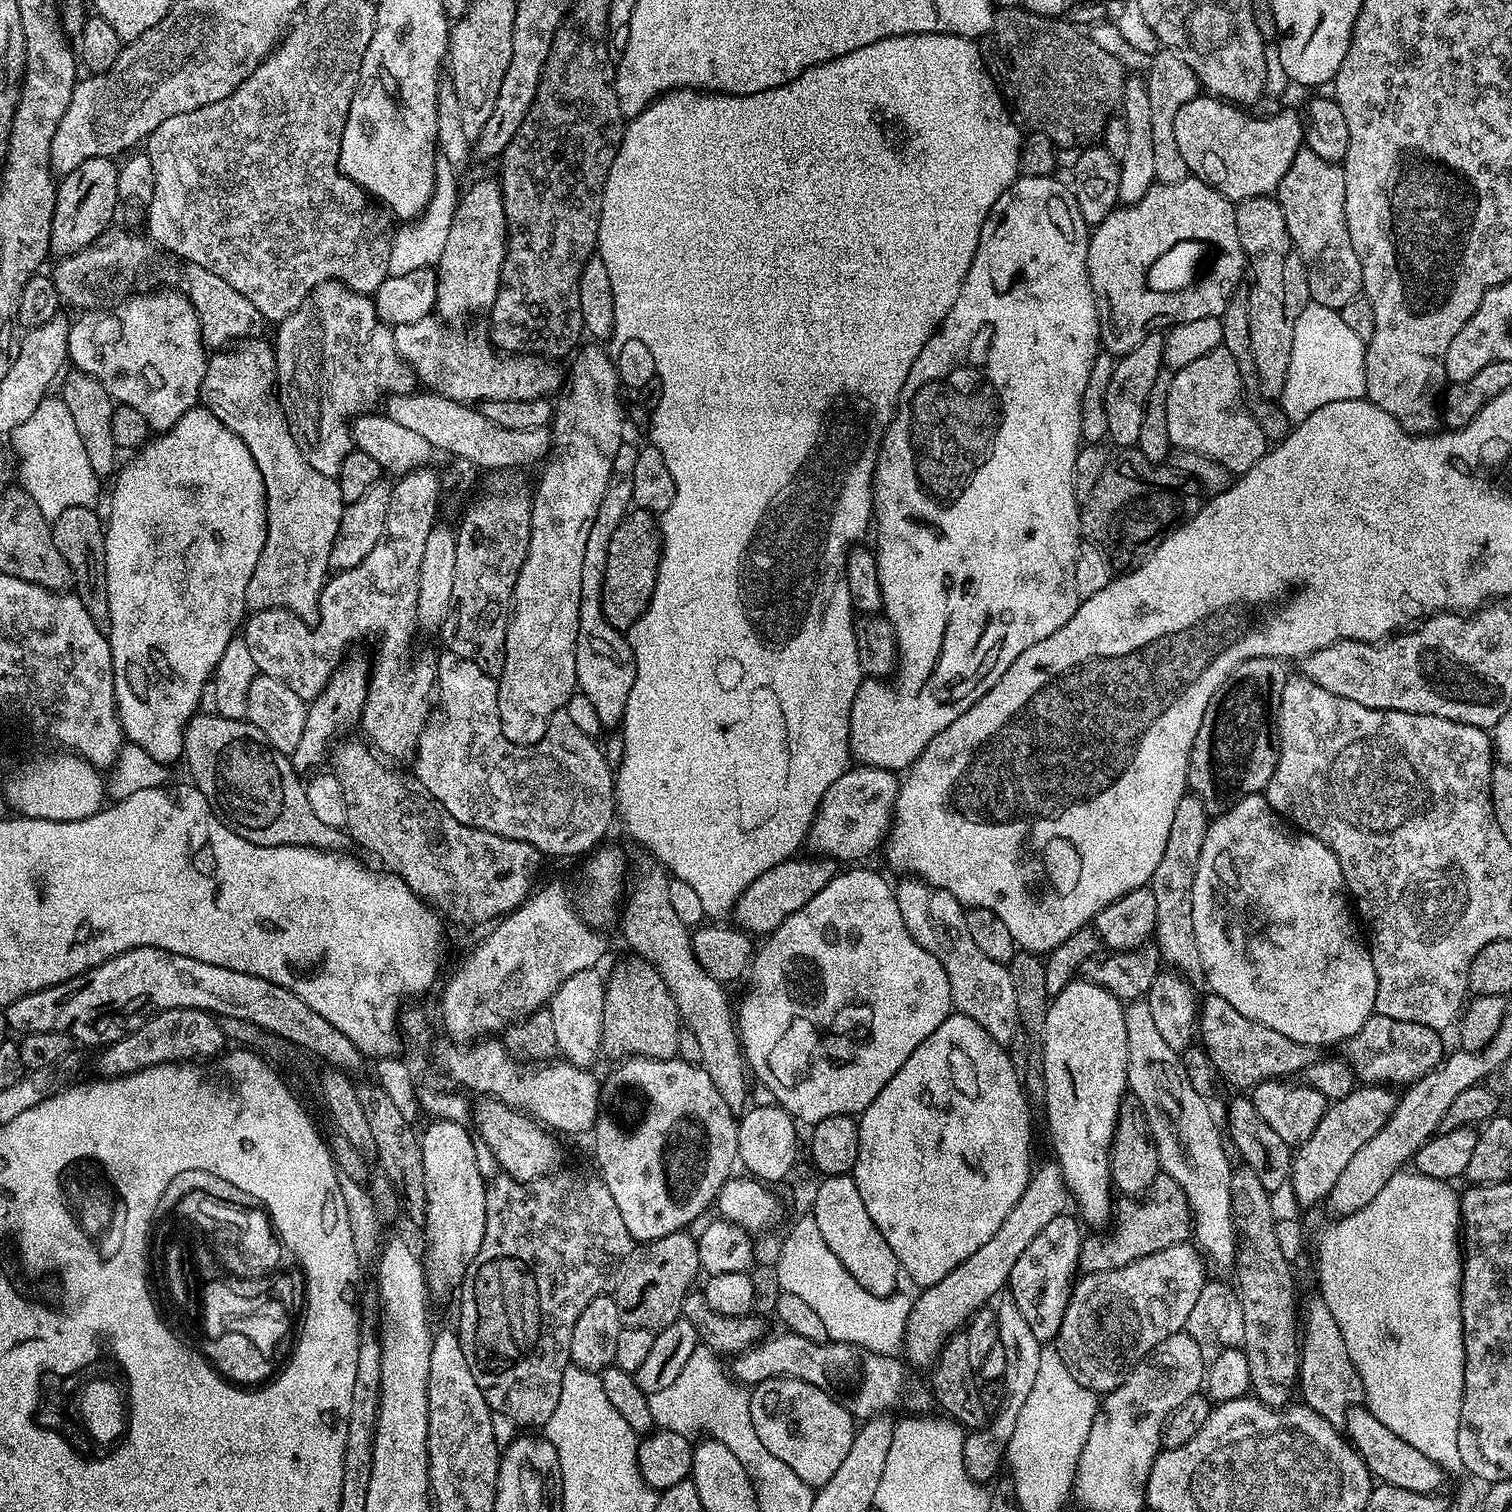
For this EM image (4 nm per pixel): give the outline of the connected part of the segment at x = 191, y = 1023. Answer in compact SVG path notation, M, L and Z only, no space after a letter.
M175 1008L151 1016L138 1030L129 1032L113 1044L99 1049L96 1068L101 1077L129 1076L143 1068L159 1064L179 1064L219 1057L225 1051L221 1021L211 1012L200 1008Z

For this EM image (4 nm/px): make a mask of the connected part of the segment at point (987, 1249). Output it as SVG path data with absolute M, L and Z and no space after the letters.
M1055 1162L1044 1164L1041 1168L1039 1165L1028 1177L1028 1185L1022 1198L1018 1198L1014 1210L1006 1214L994 1238L990 1238L986 1246L978 1246L978 1250L974 1250L974 1254L970 1254L970 1258L963 1260L957 1268L950 1270L946 1278L923 1289L919 1293L921 1296L912 1300L902 1352L913 1369L931 1369L940 1357L944 1343L951 1336L957 1335L979 1308L995 1301L999 1293L1007 1289L1014 1262L1022 1258L1026 1246L1030 1246L1030 1242L1038 1238L1038 1234L1047 1224L1054 1222L1054 1218L1065 1215L1067 1208L1064 1207L1069 1207L1069 1204L1068 1187L1062 1178L1060 1165Z

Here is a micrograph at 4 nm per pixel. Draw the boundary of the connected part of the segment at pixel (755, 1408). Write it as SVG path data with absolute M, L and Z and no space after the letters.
M775 1376L755 1385L750 1392L750 1414L762 1446L786 1462L802 1482L813 1486L825 1484L842 1466L857 1430L854 1417L837 1397L793 1376Z

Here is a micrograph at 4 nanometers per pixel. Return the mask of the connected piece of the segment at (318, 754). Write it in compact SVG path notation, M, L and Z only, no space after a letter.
M352 660L345 665L349 675L342 672L335 673L332 679L332 688L323 688L320 695L308 704L306 714L306 730L302 730L302 739L298 742L298 750L291 753L290 759L296 771L308 774L313 771L312 764L320 764L329 759L332 739L347 726L355 727L360 723L360 713L364 711L364 702L368 697L369 663L365 660Z

